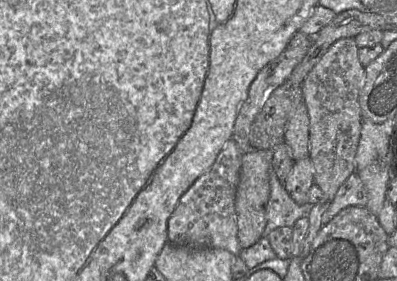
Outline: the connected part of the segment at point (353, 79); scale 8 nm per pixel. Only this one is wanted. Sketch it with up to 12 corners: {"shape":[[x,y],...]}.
{"shape":[[334,42],[302,83],[321,201],[300,258],[355,172],[365,67]]}

